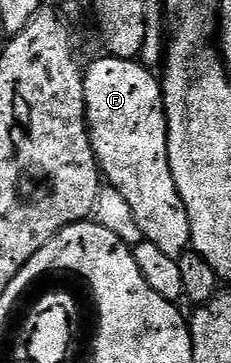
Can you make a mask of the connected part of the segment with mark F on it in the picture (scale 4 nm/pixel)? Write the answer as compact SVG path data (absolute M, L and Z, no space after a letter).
M111 56L96 58L87 63L84 70L84 112L88 120L90 149L96 153L96 162L107 185L126 196L126 202L138 220L141 235L147 241L158 244L162 252L179 259L192 244L190 216L184 207L182 196L174 184L170 172L168 155L168 116L164 107L164 87L161 79L156 78L143 66L140 60L120 59Z

